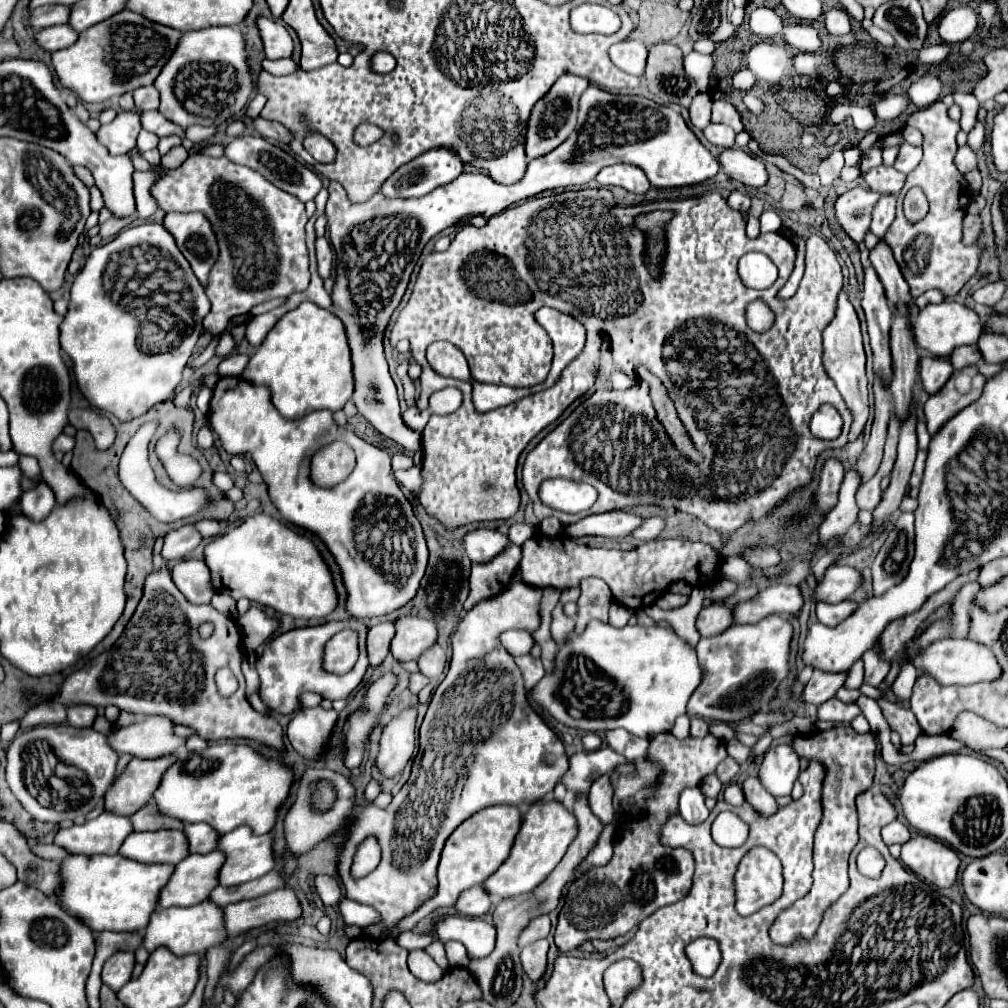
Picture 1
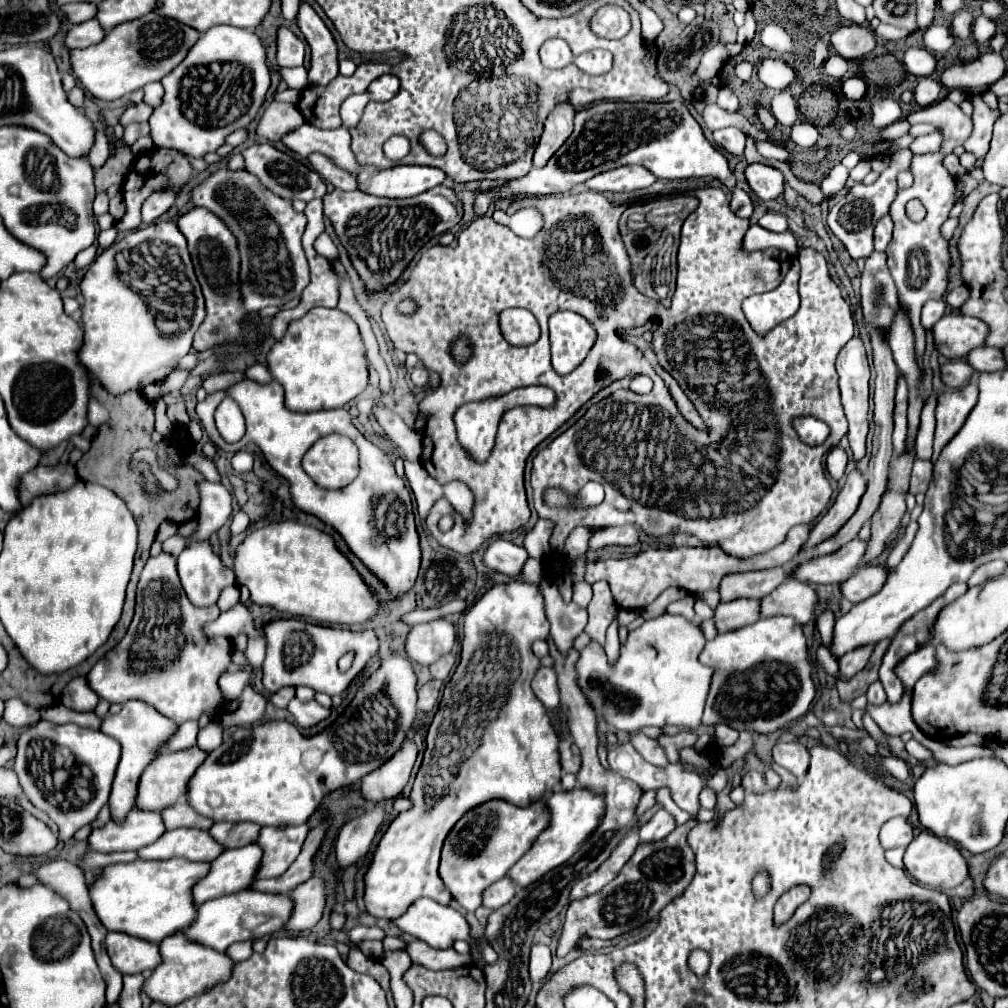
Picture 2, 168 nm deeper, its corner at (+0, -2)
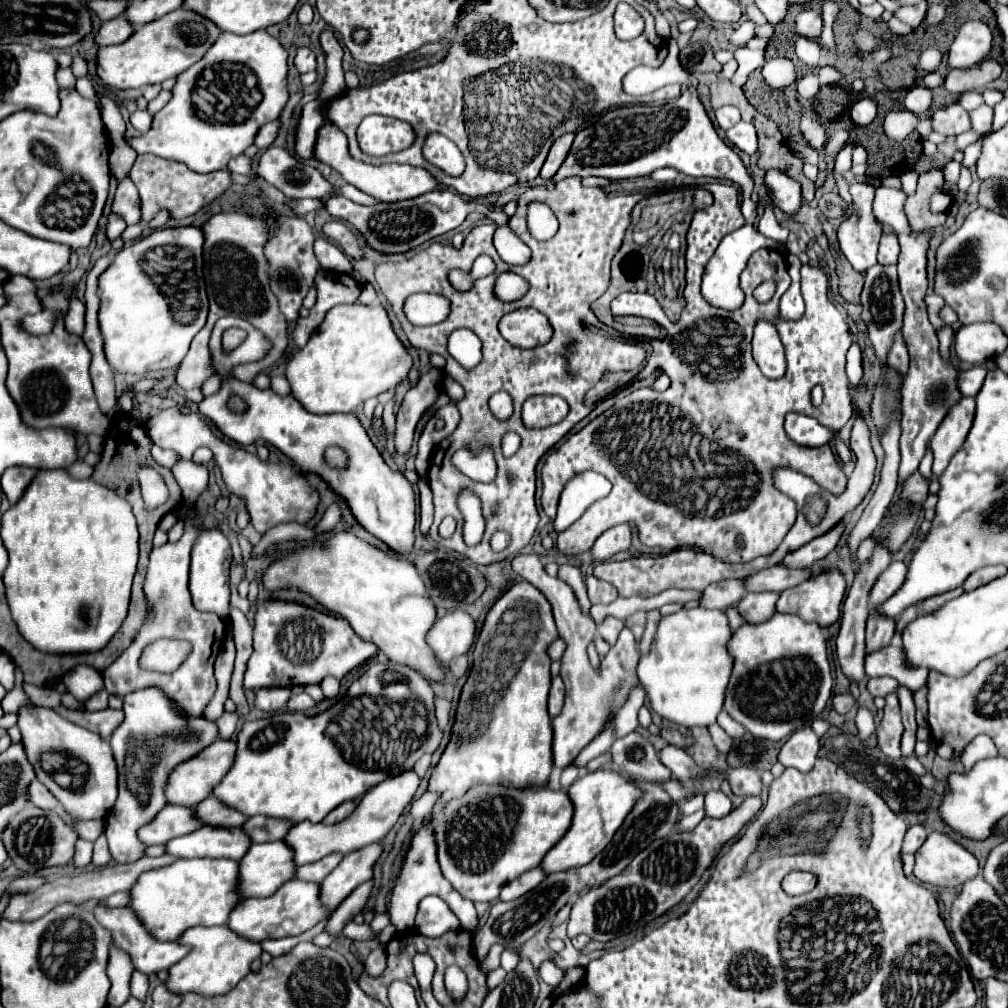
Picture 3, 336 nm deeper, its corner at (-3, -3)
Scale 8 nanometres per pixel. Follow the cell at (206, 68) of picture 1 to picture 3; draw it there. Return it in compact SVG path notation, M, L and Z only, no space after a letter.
M253 31L249 35L223 33L201 61L177 77L173 99L159 113L155 113L151 129L139 137L127 137L127 145L131 145L139 155L151 153L163 159L173 159L185 163L191 171L197 173L227 169L229 159L241 155L247 147L251 147L259 127L267 121L275 121L289 101L287 57L287 49L267 31Z

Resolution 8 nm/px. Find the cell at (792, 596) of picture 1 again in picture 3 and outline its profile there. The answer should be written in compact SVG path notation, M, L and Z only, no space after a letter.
M827 569L819 575L811 575L807 581L785 589L777 601L779 613L795 613L807 623L819 623L821 627L831 627L839 619L839 607L847 591L847 581L839 569Z

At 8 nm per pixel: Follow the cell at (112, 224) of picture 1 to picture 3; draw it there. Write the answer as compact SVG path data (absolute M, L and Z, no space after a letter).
M139 155L133 169L131 169L131 181L135 183L139 195L141 195L141 213L143 223L149 223L159 211L167 209L173 219L191 217L215 199L219 199L231 185L231 173L229 171L213 171L213 173L195 173L187 165L171 159L159 159L157 155Z

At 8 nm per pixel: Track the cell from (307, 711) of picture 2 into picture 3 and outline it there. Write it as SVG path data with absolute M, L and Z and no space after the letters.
M297 691L297 693L293 693L293 695L291 695L291 699L289 699L287 707L289 707L291 711L307 711L307 709L315 707L315 701L313 701L307 693Z

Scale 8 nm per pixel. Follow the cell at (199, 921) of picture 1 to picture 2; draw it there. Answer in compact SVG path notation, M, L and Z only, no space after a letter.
M244 890L232 896L220 896L216 900L208 900L200 904L194 922L188 928L182 928L180 932L192 942L208 946L216 952L226 952L226 948L234 942L264 938L282 930L284 922L290 916L290 910L292 910L292 902L286 894L274 896L274 894Z

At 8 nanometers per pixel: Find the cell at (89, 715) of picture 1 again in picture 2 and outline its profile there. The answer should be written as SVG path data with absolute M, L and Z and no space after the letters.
M74 678L68 688L64 688L60 702L76 712L94 712L98 704L98 696L90 690L86 678Z

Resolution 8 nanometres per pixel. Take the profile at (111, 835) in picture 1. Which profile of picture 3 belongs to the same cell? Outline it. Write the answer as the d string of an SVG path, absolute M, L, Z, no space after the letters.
M167 805L153 823L139 829L139 837L147 845L161 845L183 833L193 833L201 829L205 823L197 821L195 807L181 807L181 805Z

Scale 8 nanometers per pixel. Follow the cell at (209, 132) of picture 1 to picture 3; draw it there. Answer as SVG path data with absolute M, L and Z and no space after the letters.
M271 121L267 125L263 125L263 129L259 129L257 137L255 137L255 145L259 149L267 149L275 139L277 139L277 131L279 131L279 121Z

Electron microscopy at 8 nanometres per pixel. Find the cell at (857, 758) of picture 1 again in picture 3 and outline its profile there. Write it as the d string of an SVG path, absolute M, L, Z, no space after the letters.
M791 871L785 879L783 879L783 889L789 895L801 895L811 891L817 883L817 877L813 873Z

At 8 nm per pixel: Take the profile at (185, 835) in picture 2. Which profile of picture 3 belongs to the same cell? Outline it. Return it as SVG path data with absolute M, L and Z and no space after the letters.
M201 827L195 833L175 837L167 843L167 853L177 857L229 857L241 859L245 851L251 847L251 839L239 827Z

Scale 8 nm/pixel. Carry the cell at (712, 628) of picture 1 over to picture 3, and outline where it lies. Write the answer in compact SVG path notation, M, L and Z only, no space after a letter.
M747 593L739 603L739 611L747 613L747 623L763 623L775 615L779 593Z

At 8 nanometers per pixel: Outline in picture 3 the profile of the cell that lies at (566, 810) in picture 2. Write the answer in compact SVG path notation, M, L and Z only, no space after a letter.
M605 767L599 771L583 773L569 787L569 797L575 805L571 829L541 861L541 867L545 869L545 873L557 873L557 871L565 871L571 867L587 865L597 853L601 853L613 839L615 831L625 821L627 813L631 813L635 801L639 801L639 797L643 797L643 791L639 787L641 781L643 779L631 779L627 773L621 773L615 767Z

